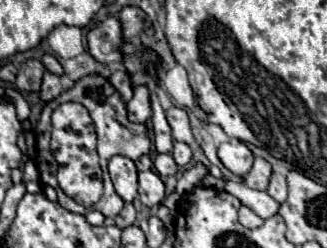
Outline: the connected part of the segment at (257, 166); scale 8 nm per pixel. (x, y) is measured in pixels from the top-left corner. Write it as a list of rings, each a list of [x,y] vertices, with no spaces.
[[[255,157],[255,163],[253,163],[251,171],[243,177],[243,183],[251,189],[265,191],[269,177],[271,177],[271,165],[263,157]]]

